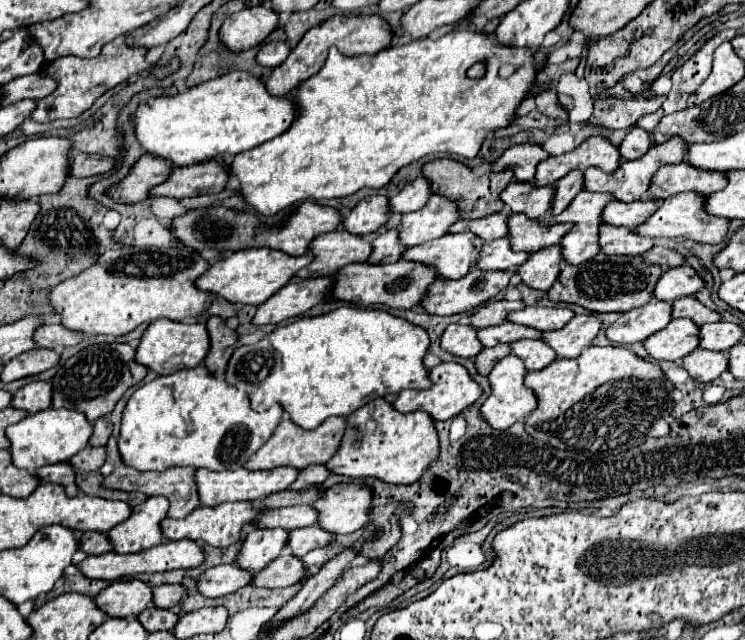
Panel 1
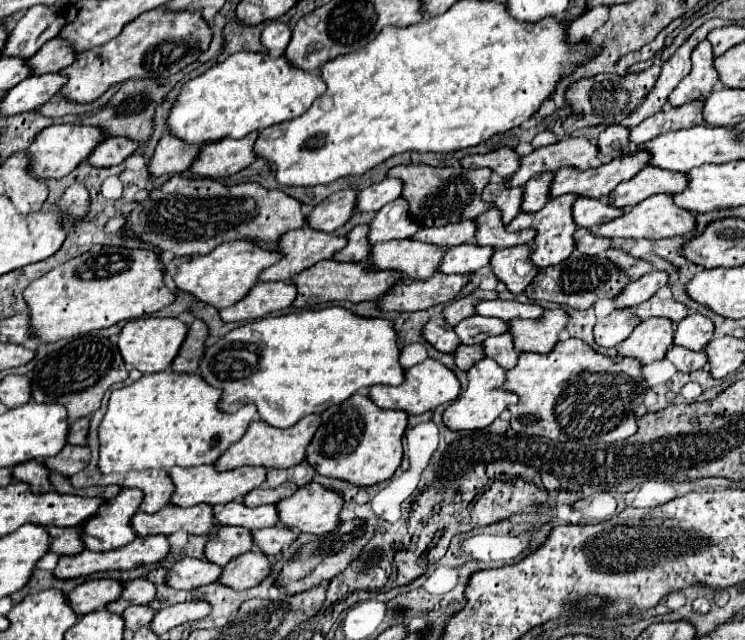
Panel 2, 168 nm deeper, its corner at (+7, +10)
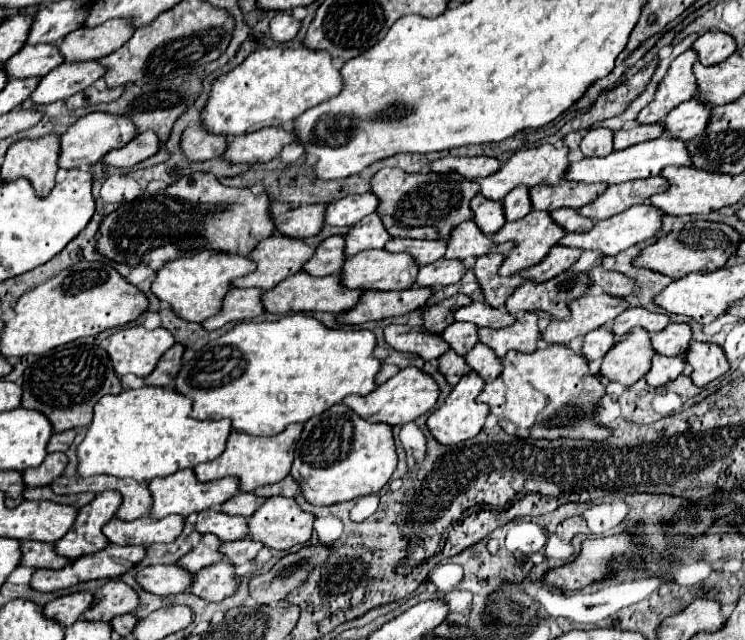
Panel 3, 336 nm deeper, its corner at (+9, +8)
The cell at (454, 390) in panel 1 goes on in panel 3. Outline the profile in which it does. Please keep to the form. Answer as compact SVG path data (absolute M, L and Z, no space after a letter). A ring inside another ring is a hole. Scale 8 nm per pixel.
M407 367L407 369L401 369L387 383L379 385L369 395L349 395L349 397L343 399L343 403L367 421L373 421L373 423L379 421L379 423L389 423L389 425L405 425L409 421L415 421L423 413L431 411L435 407L437 399L439 399L439 393L441 393L439 385L429 373L425 373L417 367Z

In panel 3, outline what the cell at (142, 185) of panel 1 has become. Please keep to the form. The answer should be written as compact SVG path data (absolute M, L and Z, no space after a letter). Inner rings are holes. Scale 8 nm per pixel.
M197 125L197 127L187 127L183 131L179 147L181 147L181 153L191 163L199 163L199 161L209 161L209 159L221 157L225 151L225 143L227 143L225 137L209 135L201 129L201 125Z

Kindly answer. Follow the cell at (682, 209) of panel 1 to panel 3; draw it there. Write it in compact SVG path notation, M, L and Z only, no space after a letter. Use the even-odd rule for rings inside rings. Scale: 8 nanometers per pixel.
M643 203L643 205L635 205L629 207L627 211L613 215L609 219L603 221L595 221L595 227L587 233L567 233L559 245L567 245L567 247L579 247L579 249L601 249L603 255L617 255L619 251L637 245L641 241L647 241L651 237L657 237L663 229L663 211L657 211L657 207L653 207L651 203Z

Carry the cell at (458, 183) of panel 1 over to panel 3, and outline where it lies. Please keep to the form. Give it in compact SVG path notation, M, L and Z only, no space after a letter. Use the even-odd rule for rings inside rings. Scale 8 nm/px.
M385 167L373 175L371 191L381 199L377 213L393 237L437 239L449 237L453 227L473 219L469 203L479 193L479 183L457 173L405 173Z

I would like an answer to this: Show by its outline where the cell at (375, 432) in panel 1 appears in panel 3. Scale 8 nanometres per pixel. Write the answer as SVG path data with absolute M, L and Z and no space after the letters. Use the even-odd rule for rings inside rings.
M339 403L305 423L301 439L295 447L291 475L299 481L301 491L309 503L333 505L377 493L391 479L395 467L397 453L393 427L359 419L359 415L349 411L345 403Z

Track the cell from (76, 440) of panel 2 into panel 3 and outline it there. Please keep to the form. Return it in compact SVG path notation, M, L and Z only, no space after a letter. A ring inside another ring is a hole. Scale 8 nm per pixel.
M73 429L71 431L63 431L63 433L55 433L51 437L49 445L47 445L47 451L49 453L53 453L53 451L67 451L71 447L73 439L75 439L75 431Z

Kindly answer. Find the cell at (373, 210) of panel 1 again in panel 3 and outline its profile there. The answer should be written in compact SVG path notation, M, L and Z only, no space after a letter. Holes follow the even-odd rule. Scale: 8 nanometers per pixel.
M323 203L317 205L301 205L285 215L275 217L277 231L295 239L305 239L317 235L325 227L325 207Z

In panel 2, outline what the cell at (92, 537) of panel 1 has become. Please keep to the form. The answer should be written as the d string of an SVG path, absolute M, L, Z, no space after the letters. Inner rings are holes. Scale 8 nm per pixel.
M49 527L47 533L51 535L51 543L49 543L49 551L51 553L77 555L77 553L81 553L85 549L77 529L55 529L55 527Z

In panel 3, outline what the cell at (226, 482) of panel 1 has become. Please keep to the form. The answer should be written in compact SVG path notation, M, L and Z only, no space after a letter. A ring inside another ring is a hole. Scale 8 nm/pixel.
M183 469L183 471L177 471L177 473L165 477L165 479L149 481L149 491L153 495L153 511L151 511L153 517L157 515L157 519L163 519L171 513L187 517L187 515L199 513L203 509L219 509L221 503L225 503L227 499L231 499L233 495L239 493L239 479L237 477L223 477L223 479L203 483L203 481L195 479L193 469Z

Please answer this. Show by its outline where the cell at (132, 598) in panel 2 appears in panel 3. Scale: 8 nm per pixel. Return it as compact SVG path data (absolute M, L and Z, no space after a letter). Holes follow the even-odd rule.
M109 581L105 587L95 591L93 605L83 613L89 621L111 621L117 615L133 613L139 605L137 591L123 581Z

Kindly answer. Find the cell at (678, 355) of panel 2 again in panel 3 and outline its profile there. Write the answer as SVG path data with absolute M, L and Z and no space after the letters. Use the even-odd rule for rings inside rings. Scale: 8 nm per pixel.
M655 355L653 363L651 363L651 371L645 375L647 383L651 387L657 385L665 385L669 381L673 381L675 377L679 377L685 369L685 359L683 357L665 357L665 355Z

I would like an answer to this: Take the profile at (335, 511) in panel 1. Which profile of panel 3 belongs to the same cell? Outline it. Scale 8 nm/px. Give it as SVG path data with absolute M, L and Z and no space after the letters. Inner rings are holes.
M269 497L251 517L249 517L249 533L253 539L265 543L271 549L281 549L287 551L295 545L305 545L311 539L313 533L313 523L315 515L303 511L295 499L289 497Z

